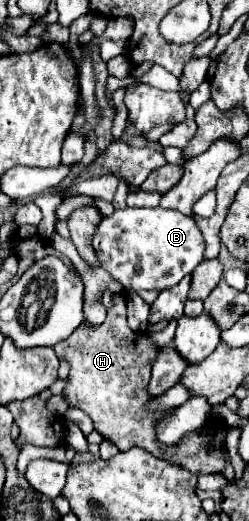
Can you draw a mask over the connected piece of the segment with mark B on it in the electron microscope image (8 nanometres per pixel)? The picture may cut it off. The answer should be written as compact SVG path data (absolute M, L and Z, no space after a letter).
M116 209L112 215L102 217L94 233L94 251L114 279L118 279L126 291L142 289L168 289L184 275L190 275L194 267L204 259L204 237L192 215L180 211L156 209Z

